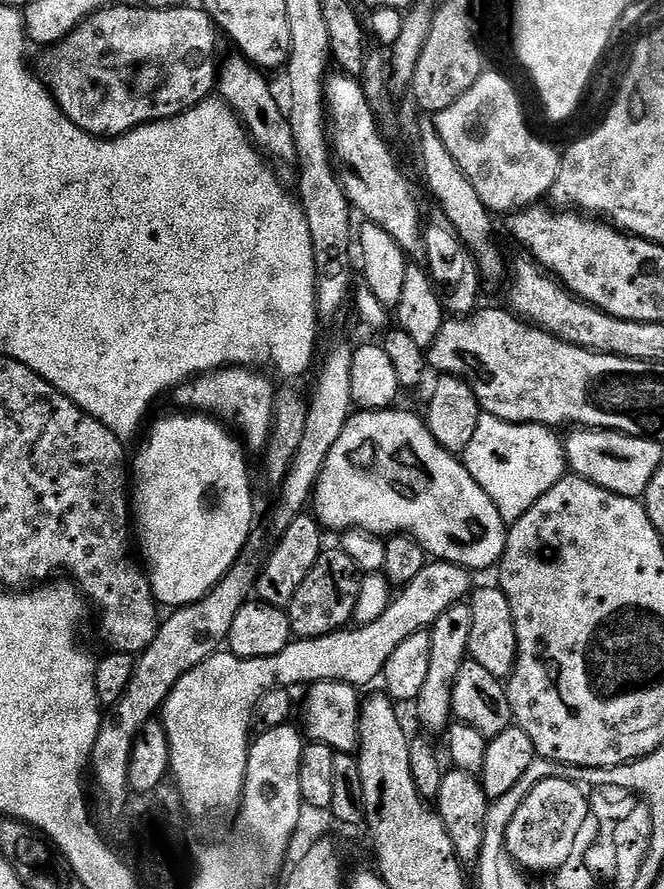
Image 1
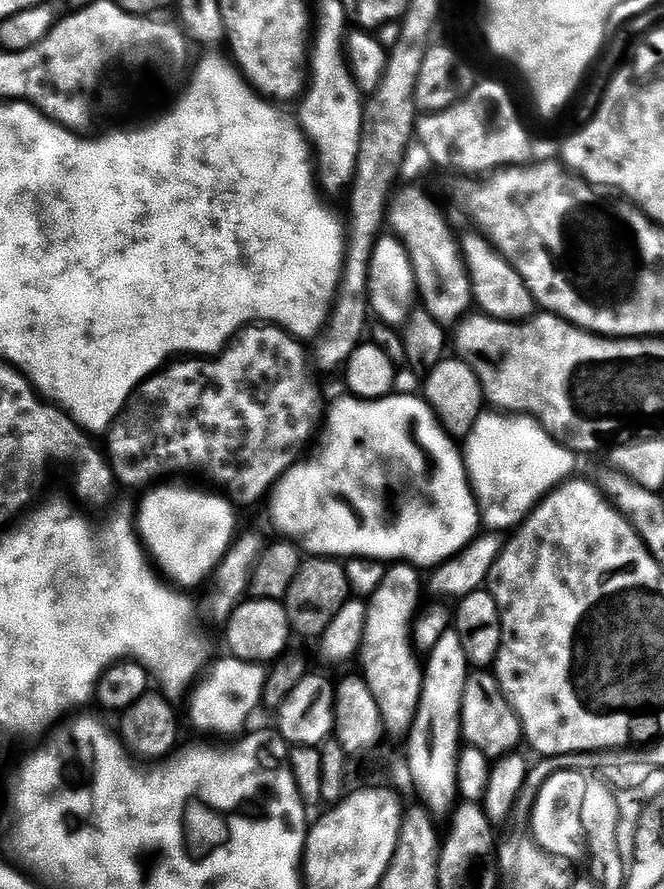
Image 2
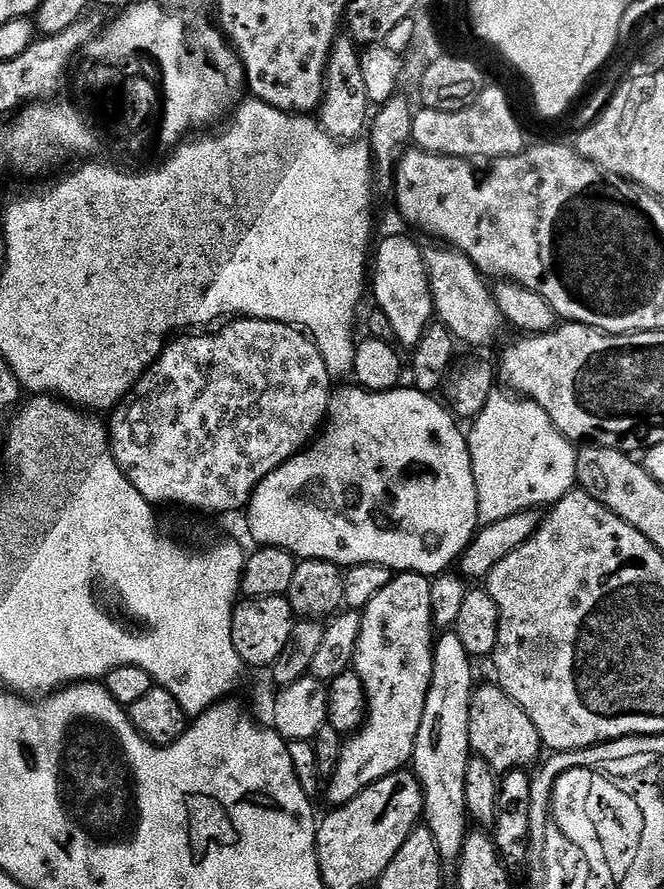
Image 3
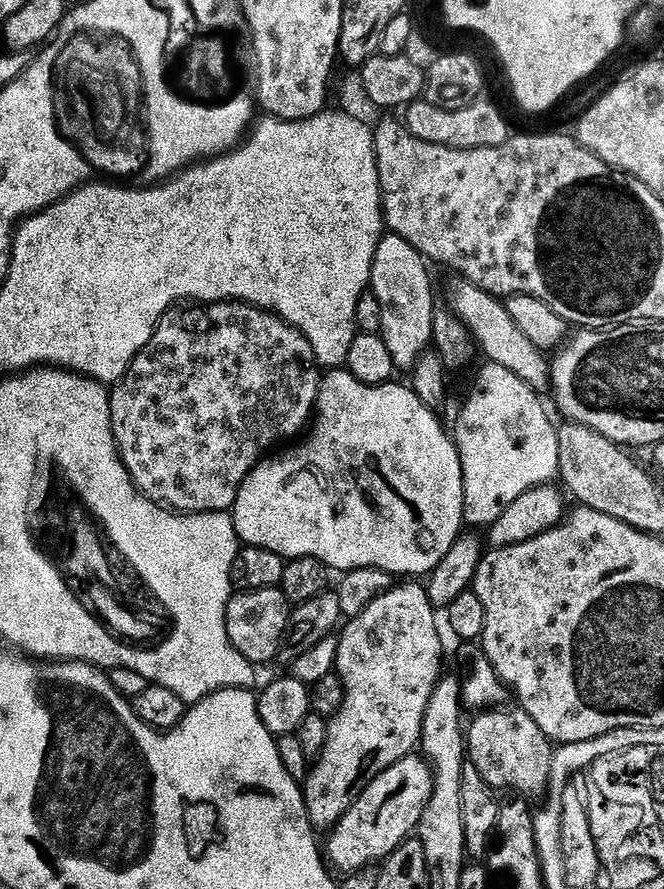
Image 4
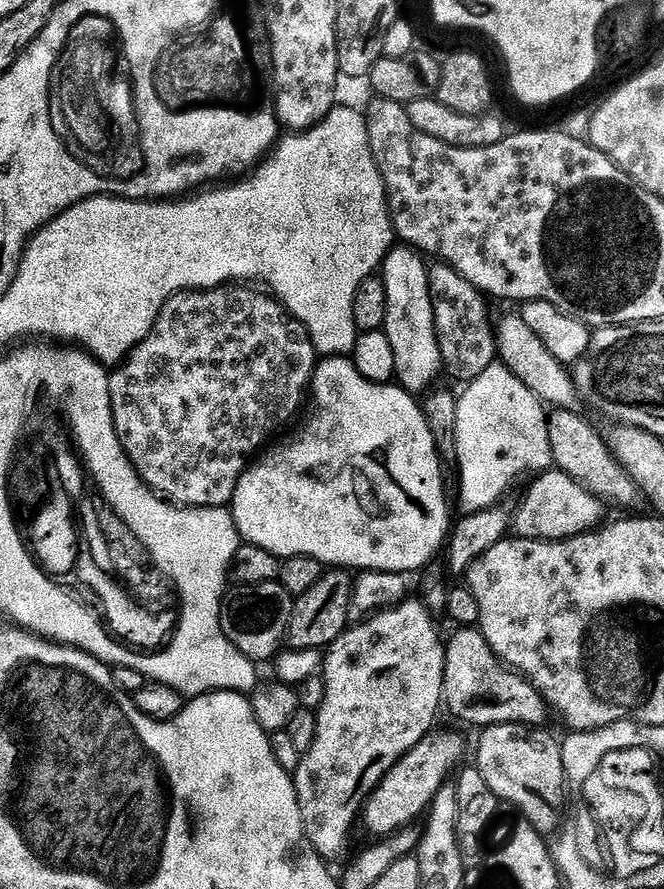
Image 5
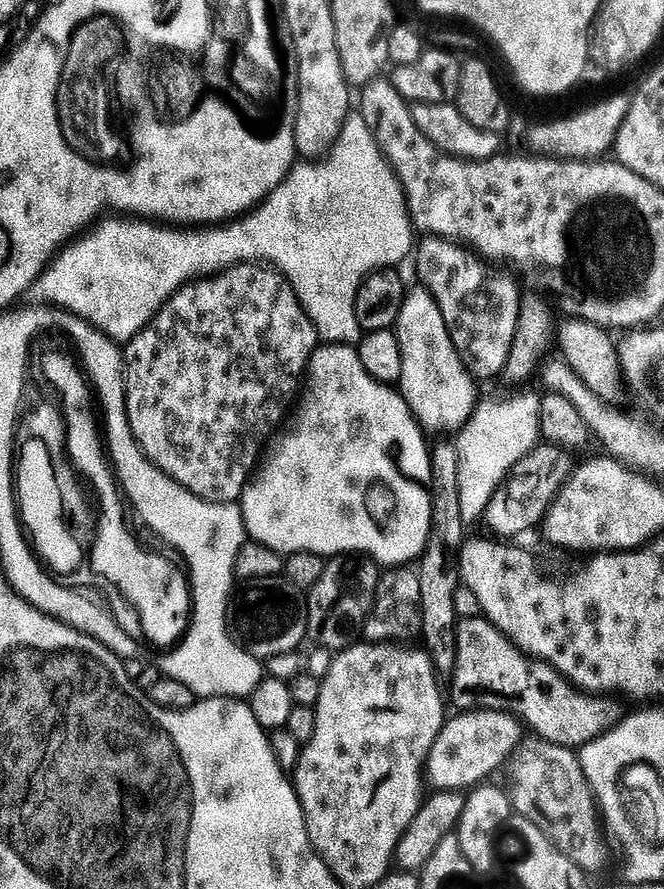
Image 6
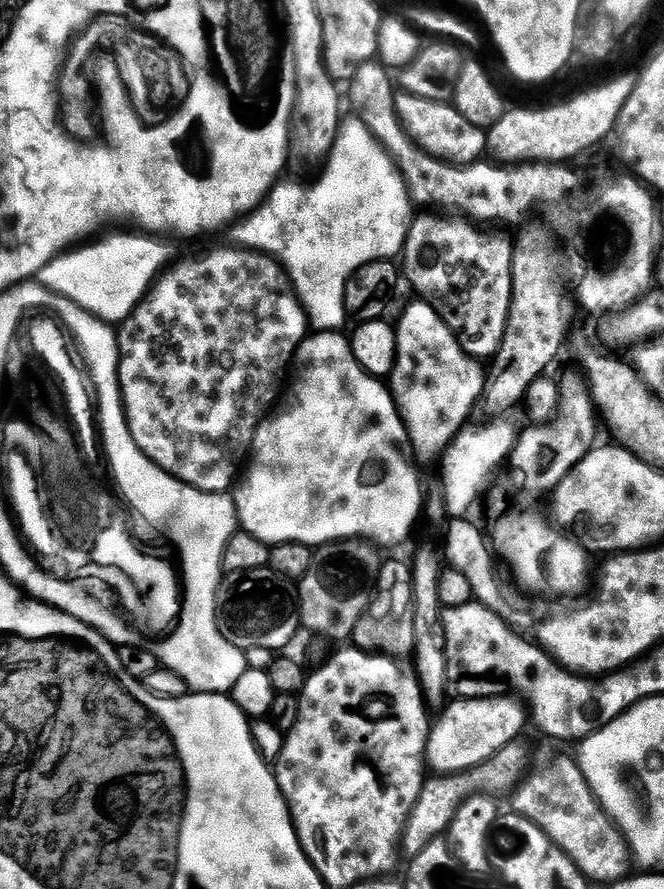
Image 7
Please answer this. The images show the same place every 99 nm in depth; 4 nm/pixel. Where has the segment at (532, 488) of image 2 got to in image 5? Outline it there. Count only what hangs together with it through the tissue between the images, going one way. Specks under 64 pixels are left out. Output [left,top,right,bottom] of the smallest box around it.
[455,363,552,514]

